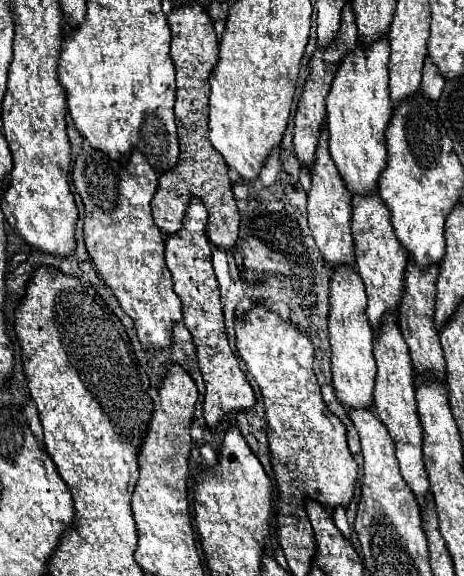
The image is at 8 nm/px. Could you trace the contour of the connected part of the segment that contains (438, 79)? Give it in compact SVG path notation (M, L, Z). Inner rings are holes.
M426 56L424 68L422 68L422 92L424 92L428 98L438 100L442 88L444 88L444 76L442 76L440 70L436 68L436 64Z

